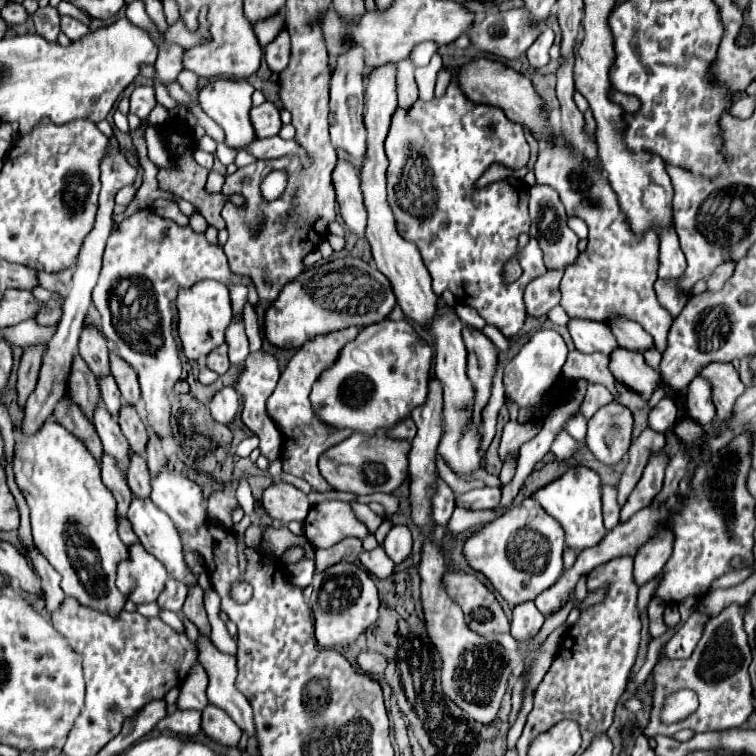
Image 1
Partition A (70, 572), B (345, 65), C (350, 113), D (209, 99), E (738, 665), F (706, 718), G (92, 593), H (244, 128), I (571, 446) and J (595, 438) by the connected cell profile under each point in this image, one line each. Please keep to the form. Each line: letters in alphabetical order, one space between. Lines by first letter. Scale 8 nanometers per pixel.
A G
B C
D H
E F
I
J

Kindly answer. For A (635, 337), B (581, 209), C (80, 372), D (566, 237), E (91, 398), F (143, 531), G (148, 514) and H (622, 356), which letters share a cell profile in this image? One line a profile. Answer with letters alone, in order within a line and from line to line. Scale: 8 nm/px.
A
B
C E
D
F G
H

